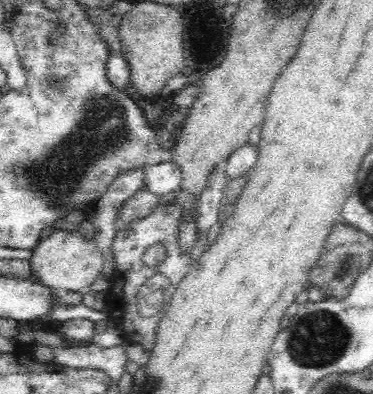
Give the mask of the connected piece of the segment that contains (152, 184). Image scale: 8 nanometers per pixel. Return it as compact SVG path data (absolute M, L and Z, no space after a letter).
M171 160L158 165L147 164L143 169L143 188L155 195L167 195L171 191L177 191L181 185L182 172Z

